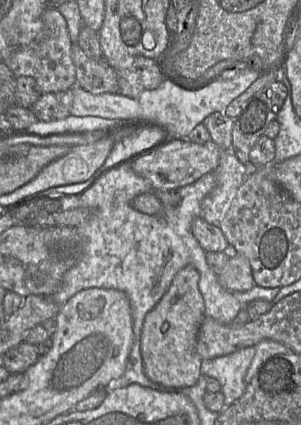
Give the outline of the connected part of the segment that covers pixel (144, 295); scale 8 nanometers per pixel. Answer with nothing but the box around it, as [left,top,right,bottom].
[51,162,242,391]

